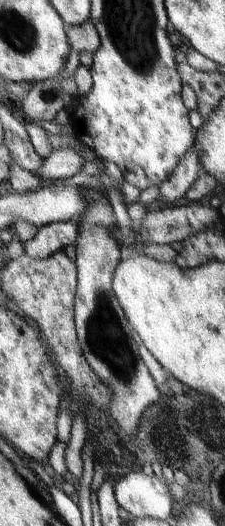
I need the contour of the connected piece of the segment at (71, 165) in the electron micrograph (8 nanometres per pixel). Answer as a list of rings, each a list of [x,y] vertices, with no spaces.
[[[53,149],[52,153],[44,159],[42,163],[42,173],[38,175],[38,178],[42,180],[48,179],[48,181],[58,181],[58,179],[67,179],[68,177],[74,177],[76,173],[82,171],[82,165],[86,161],[82,159],[80,153],[72,151],[72,149]]]

